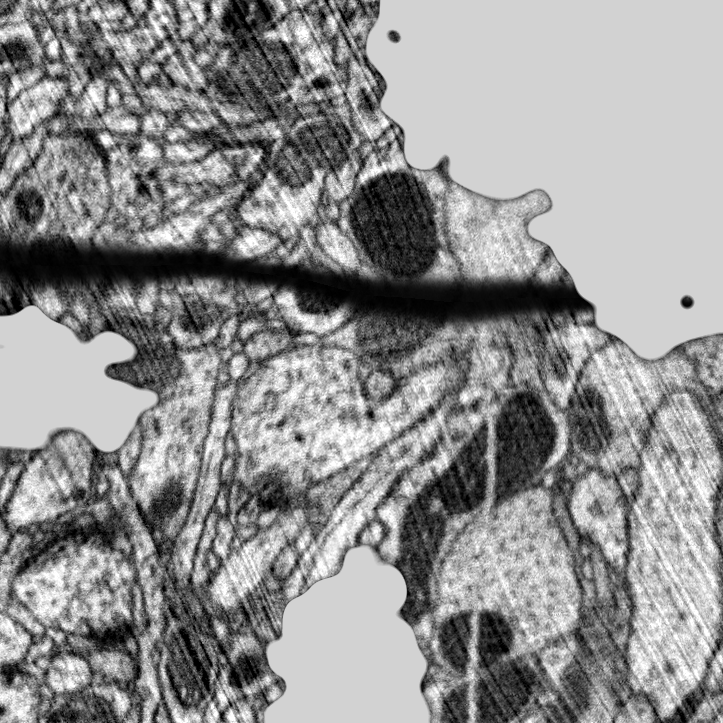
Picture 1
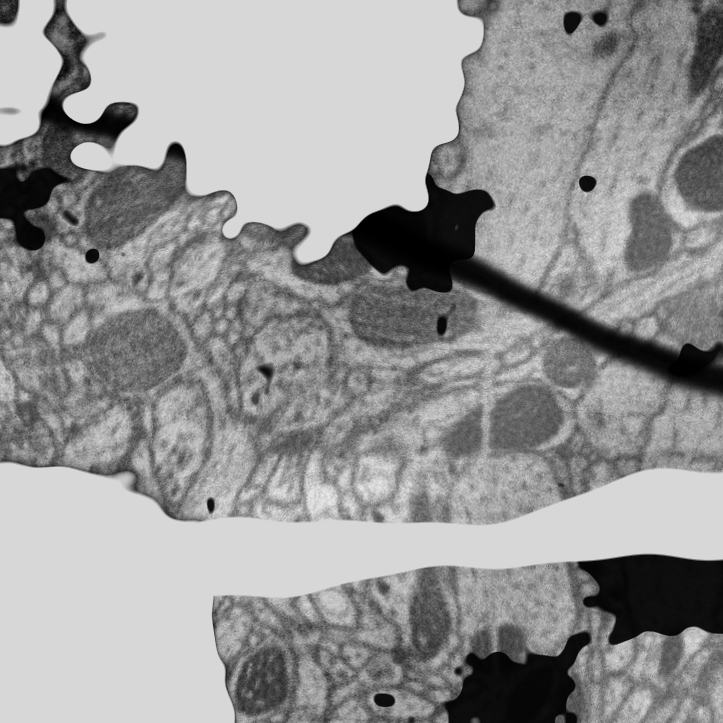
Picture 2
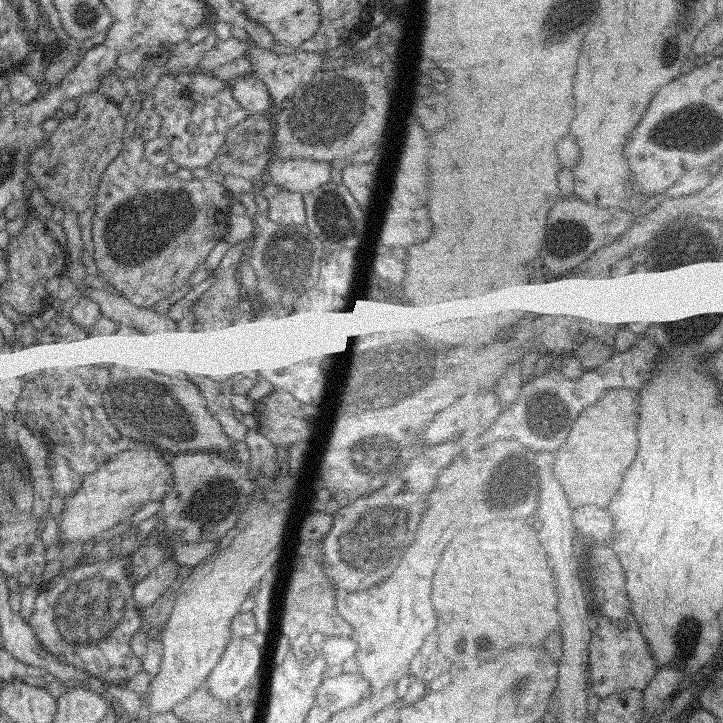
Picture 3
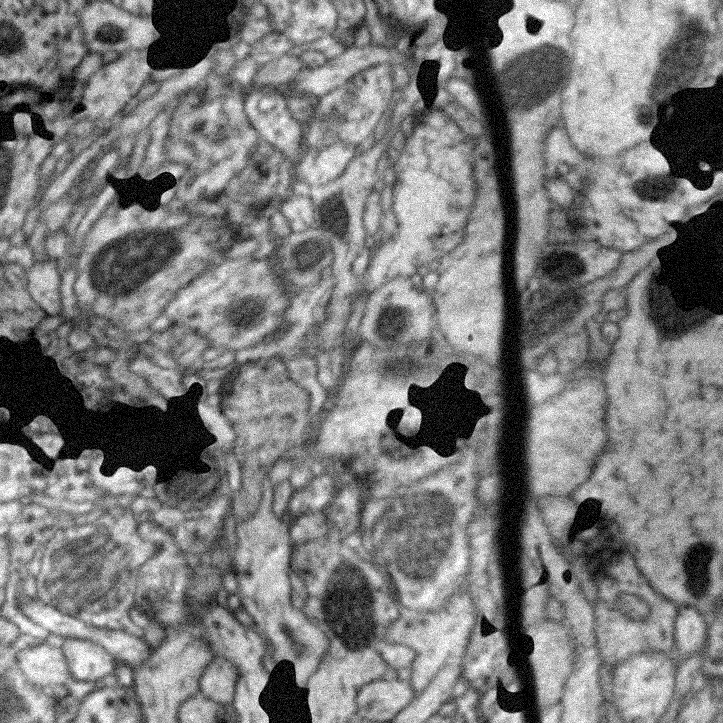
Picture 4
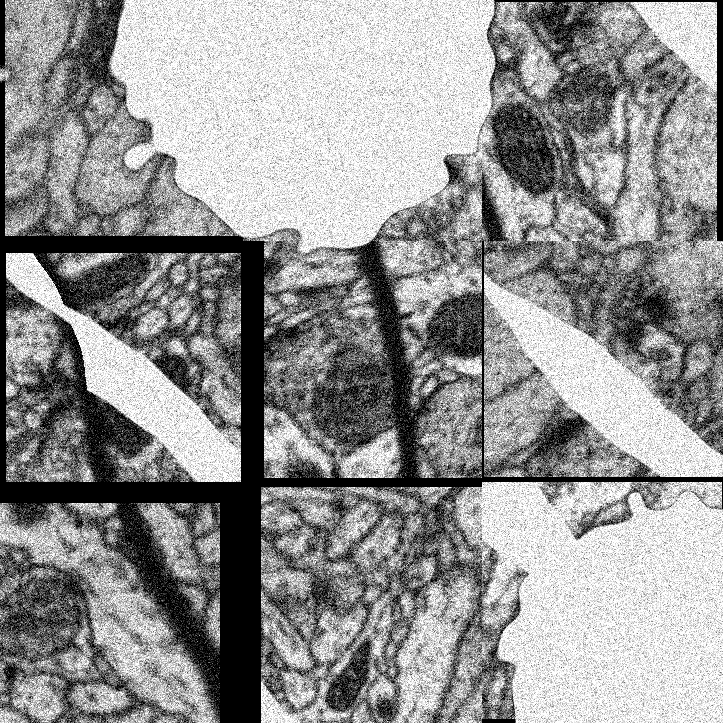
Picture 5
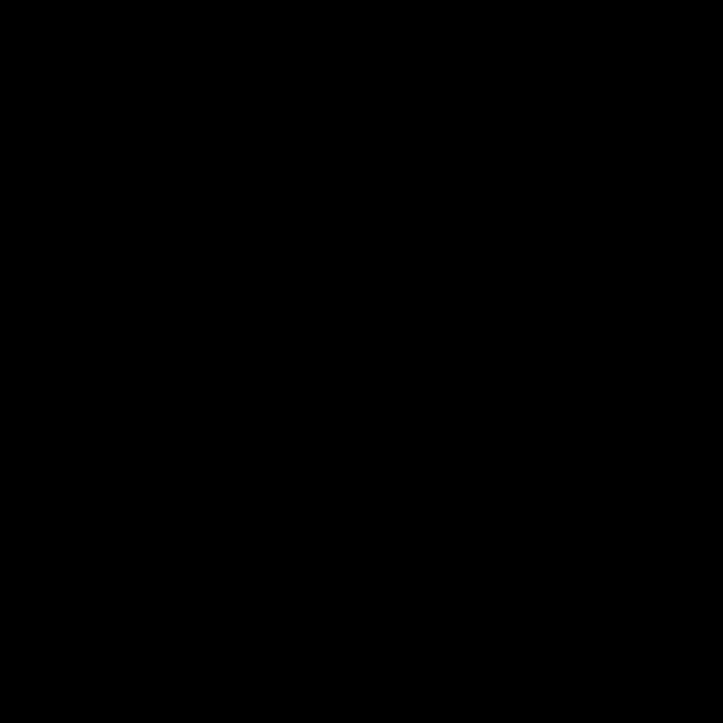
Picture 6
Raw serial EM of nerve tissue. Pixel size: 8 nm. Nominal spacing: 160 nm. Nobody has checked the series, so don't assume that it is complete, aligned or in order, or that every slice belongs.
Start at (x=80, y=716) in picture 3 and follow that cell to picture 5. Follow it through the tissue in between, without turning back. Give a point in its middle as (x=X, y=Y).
(x=41, y=696)

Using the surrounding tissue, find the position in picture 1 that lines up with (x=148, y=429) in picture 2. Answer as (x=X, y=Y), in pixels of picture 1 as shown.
(x=143, y=436)

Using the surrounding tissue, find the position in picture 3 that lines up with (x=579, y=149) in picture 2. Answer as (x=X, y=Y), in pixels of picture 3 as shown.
(x=561, y=103)

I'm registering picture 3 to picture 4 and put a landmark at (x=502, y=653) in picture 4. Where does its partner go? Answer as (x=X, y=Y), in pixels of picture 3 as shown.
(x=441, y=660)

